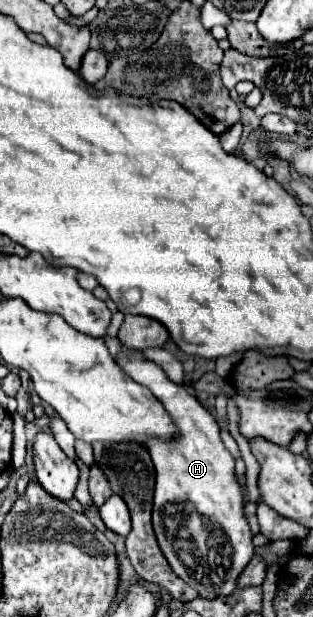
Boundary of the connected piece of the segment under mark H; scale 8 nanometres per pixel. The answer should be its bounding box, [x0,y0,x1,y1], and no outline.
[118,348,254,598]

